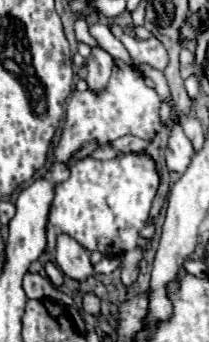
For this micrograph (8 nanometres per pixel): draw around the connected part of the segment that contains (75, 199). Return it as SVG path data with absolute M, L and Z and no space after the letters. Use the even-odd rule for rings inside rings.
M126 152L112 160L82 158L70 166L70 178L58 186L54 206L48 222L48 250L54 250L60 232L70 234L88 250L98 250L104 256L120 256L136 246L148 246L150 240L138 236L146 226L152 200L156 196L160 178L156 162L150 154Z

